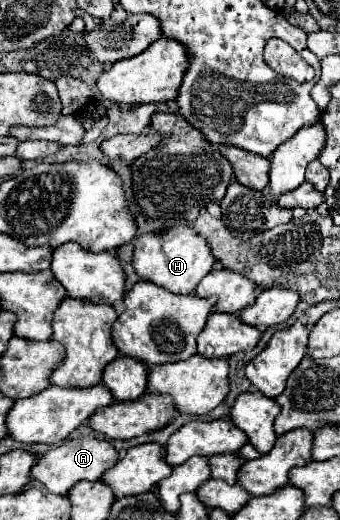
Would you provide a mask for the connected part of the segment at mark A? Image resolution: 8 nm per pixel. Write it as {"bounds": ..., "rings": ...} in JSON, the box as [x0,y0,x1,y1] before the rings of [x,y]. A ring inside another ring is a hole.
{"bounds":[32,436,118,494],"rings":[[[80,436],[64,440],[60,446],[48,450],[38,458],[32,468],[32,480],[40,482],[52,494],[68,494],[68,490],[80,480],[100,480],[106,470],[110,470],[118,462],[118,452],[108,440],[98,440],[94,436]]]}

